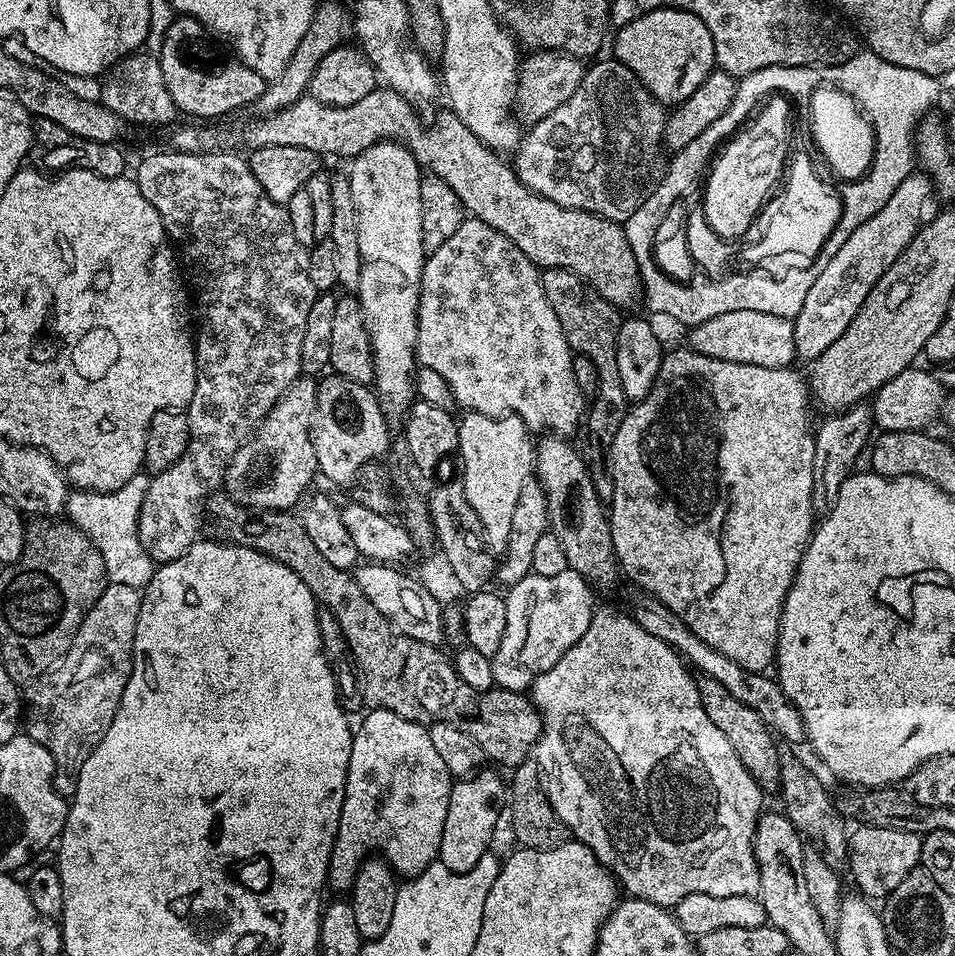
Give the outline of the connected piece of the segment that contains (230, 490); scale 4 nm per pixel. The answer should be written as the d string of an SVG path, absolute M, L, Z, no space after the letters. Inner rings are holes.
M307 374L297 376L294 383L284 391L282 398L269 410L260 427L247 437L240 449L232 455L232 461L224 471L222 488L233 502L253 510L261 508L279 512L295 509L295 504L301 503L300 495L307 490L308 483L318 476L316 455L312 445L312 415L316 409L317 387L317 381L313 377Z

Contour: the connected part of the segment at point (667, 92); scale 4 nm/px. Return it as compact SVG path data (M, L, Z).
M677 8L654 10L639 16L615 35L615 59L627 66L665 106L675 106L690 98L690 94L702 86L716 64L710 30L706 30L706 26L693 12L683 12Z

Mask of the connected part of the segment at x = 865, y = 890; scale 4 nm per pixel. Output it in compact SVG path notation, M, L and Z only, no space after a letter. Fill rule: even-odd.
M864 826L850 836L850 865L861 893L868 898L887 896L920 864L921 833L900 826Z

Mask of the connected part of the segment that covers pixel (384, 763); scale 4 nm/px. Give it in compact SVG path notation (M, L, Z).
M373 707L368 711L372 712L365 714L364 721L355 725L352 734L346 794L328 867L327 887L331 891L333 888L336 894L344 894L351 889L356 871L369 854L379 853L404 878L422 874L430 865L437 863L442 842L442 826L446 826L446 806L450 806L450 790L454 777L446 762L442 762L438 750L434 750L428 728L385 708Z

